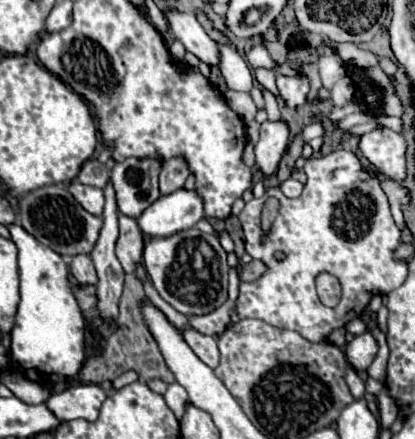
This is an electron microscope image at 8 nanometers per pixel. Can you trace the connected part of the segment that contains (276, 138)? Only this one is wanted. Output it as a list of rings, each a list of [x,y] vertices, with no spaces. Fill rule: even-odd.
[[[265,121],[261,123],[261,139],[255,145],[257,165],[261,167],[263,175],[273,175],[277,165],[287,151],[289,145],[289,125],[287,121]]]

